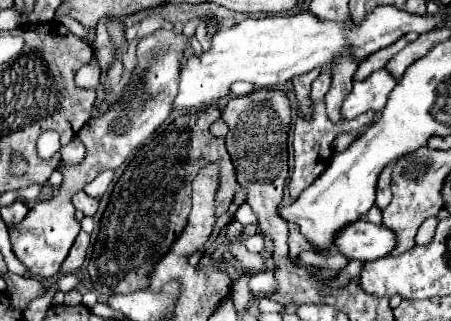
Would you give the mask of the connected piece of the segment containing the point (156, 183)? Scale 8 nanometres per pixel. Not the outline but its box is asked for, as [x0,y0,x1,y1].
[89,105,247,297]

